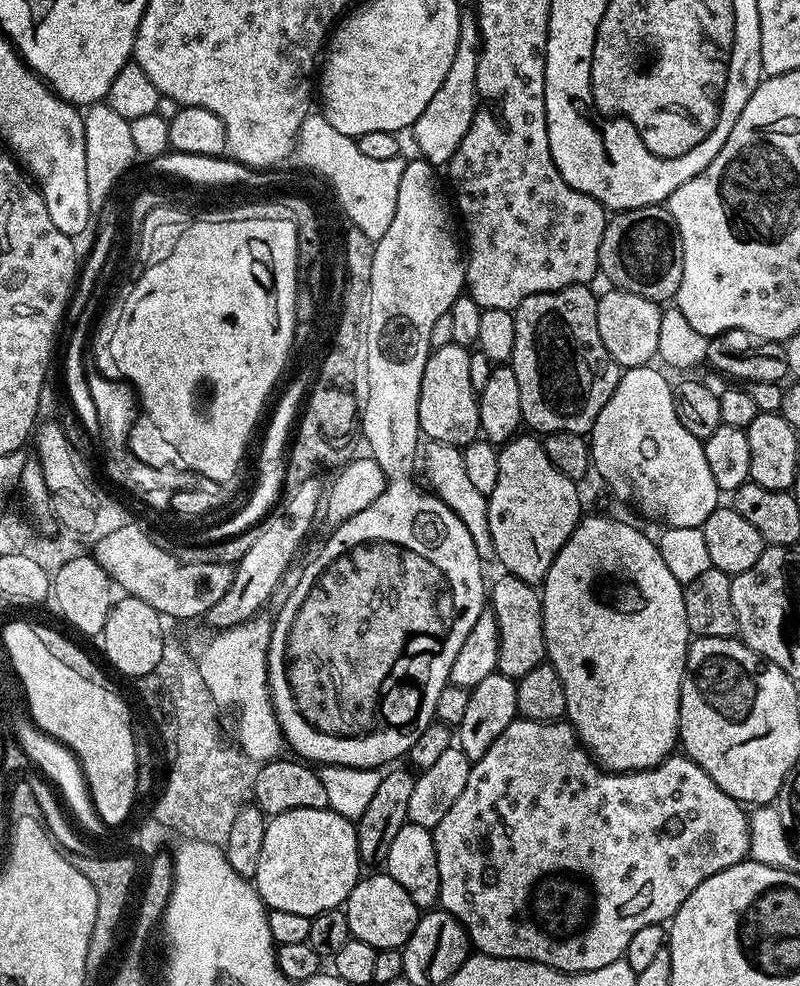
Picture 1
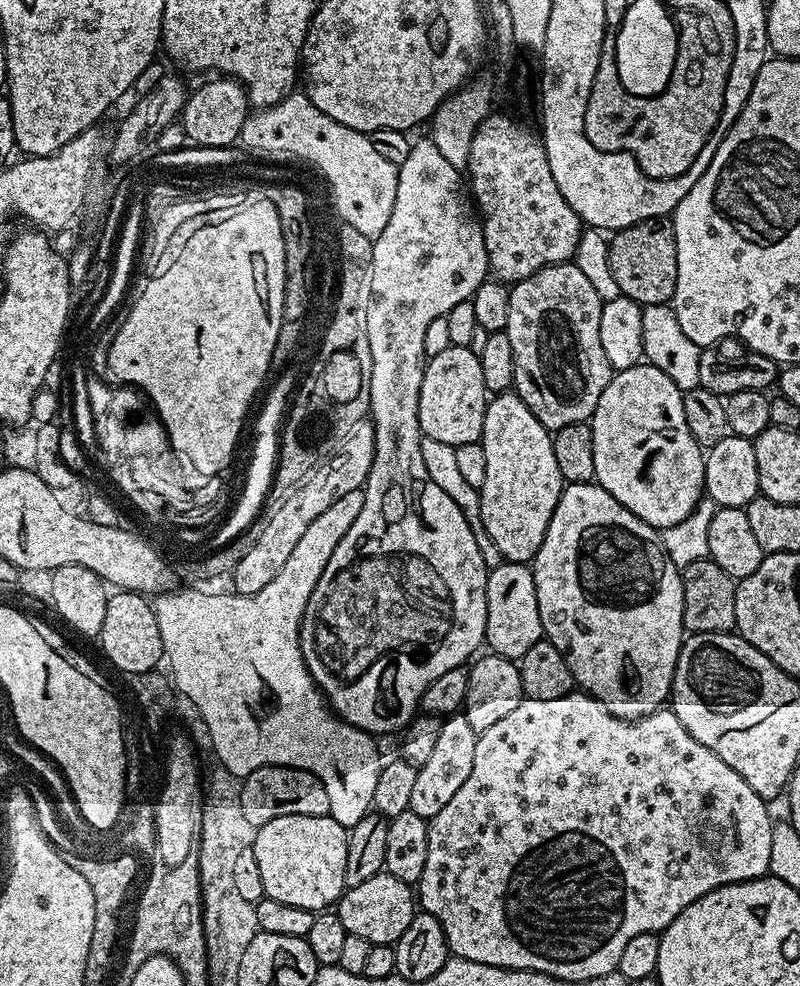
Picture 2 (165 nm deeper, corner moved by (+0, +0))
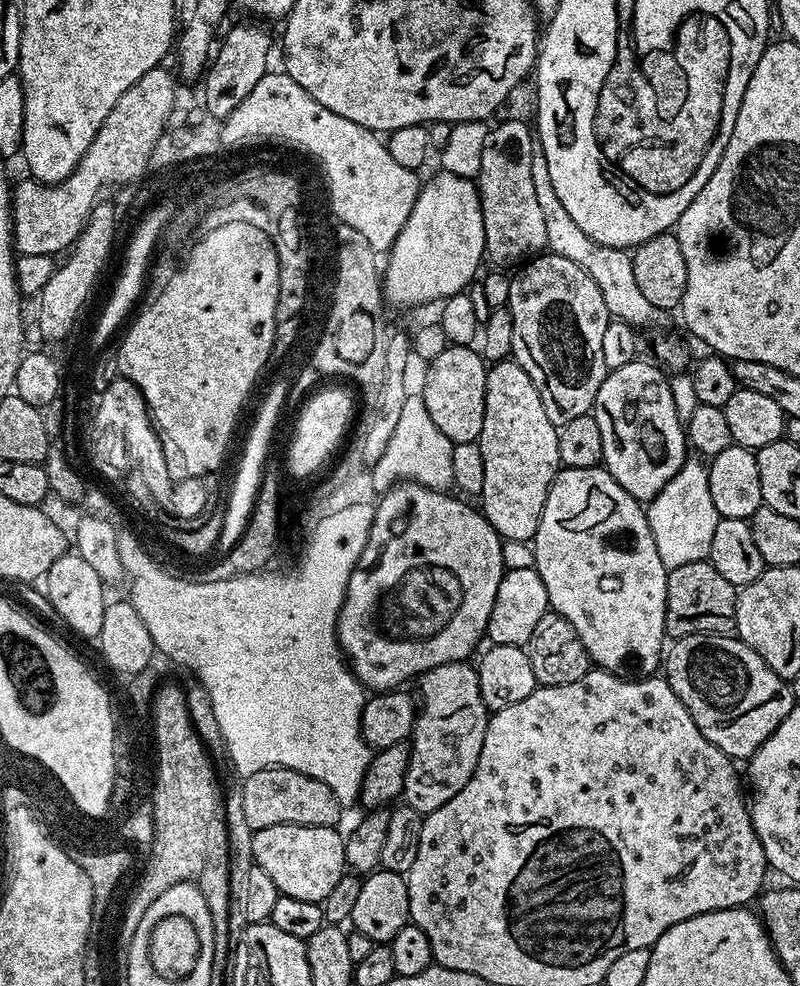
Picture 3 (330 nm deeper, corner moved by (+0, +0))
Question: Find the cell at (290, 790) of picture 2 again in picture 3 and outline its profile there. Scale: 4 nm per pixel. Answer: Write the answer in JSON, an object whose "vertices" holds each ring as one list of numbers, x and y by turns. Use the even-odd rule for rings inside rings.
{"vertices":[[275,766,263,768,243,777,239,790,242,798,242,811,246,814,246,826,250,826,253,832,262,830,266,826,278,826,279,824,322,826,323,828,336,828,339,825,342,805,338,802,338,798,334,798,334,790,330,790,326,782,318,782,318,778,310,778,310,774]]}

